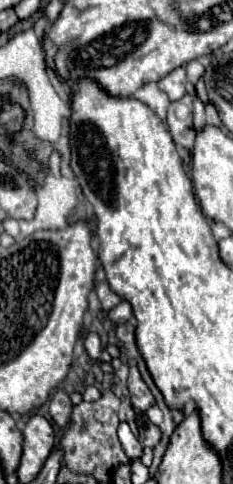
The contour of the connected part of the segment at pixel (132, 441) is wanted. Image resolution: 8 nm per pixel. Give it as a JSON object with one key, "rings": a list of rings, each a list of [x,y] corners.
{"rings":[[[126,422],[120,424],[120,428],[118,428],[118,438],[120,438],[122,448],[124,448],[124,452],[126,452],[126,456],[128,456],[130,460],[136,460],[136,458],[142,456],[142,450],[144,450],[144,448],[142,448],[140,440],[136,438],[136,434],[132,432],[132,428],[130,428]]]}

